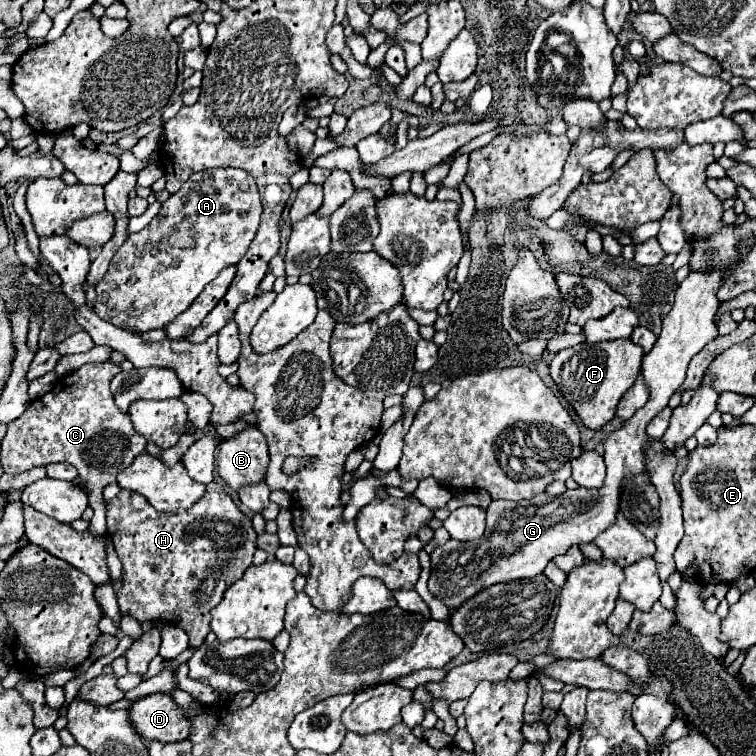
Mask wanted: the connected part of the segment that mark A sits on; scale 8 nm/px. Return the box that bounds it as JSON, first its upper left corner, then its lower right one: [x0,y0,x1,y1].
[94,168,262,332]

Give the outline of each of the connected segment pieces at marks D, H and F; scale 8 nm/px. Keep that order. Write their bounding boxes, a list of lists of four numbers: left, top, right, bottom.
[[128,692,192,742],[106,490,256,648],[550,340,644,430]]

